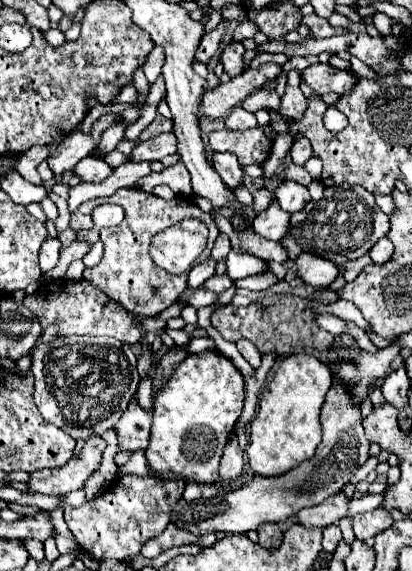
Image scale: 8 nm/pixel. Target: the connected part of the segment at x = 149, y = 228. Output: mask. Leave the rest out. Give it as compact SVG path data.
M123 188L119 192L115 192L109 198L95 198L89 202L83 202L73 214L71 214L71 228L75 232L79 230L91 230L93 228L93 220L91 220L91 212L95 206L99 204L119 204L125 210L125 220L117 226L117 228L101 228L99 230L99 238L105 246L105 254L101 264L93 266L93 268L85 268L83 278L87 282L91 282L95 288L99 288L101 292L105 292L111 300L119 302L125 310L141 314L141 316L157 316L157 312L163 312L165 308L169 308L169 304L173 304L173 300L179 298L179 294L187 288L187 272L185 274L169 274L163 272L149 256L149 244L151 244L151 236L155 236L159 230L173 226L185 218L199 218L209 226L209 242L207 242L207 250L203 252L203 256L199 260L207 260L211 254L211 248L219 236L219 228L215 226L211 214L205 214L197 204L193 204L189 198L173 198L173 200L161 200L141 188Z

